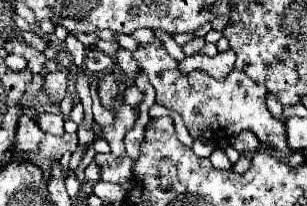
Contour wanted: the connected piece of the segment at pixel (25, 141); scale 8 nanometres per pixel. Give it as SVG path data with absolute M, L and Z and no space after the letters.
M20 115L16 129L16 151L36 151L42 137L44 131L38 127L38 123L28 115Z

